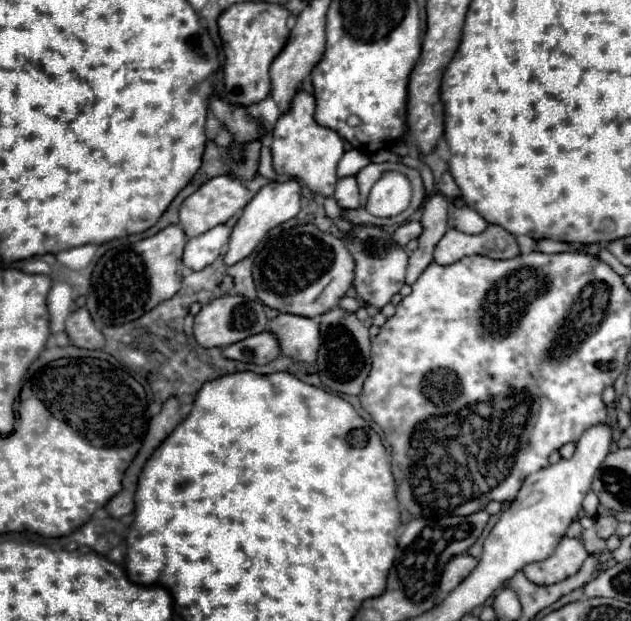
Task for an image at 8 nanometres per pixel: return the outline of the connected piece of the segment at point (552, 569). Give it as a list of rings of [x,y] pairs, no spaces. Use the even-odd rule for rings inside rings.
[[[563,537],[551,557],[525,565],[523,571],[537,585],[551,585],[575,575],[587,557],[589,553],[579,539]]]

